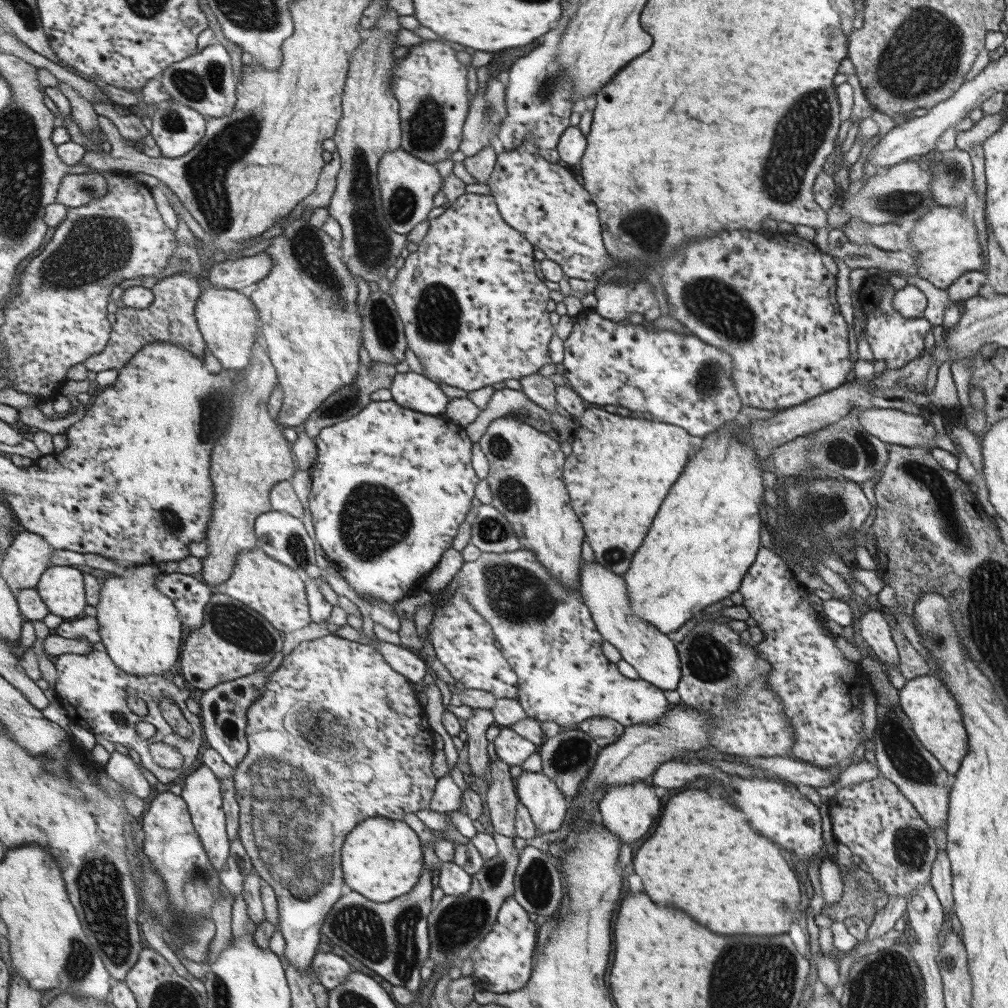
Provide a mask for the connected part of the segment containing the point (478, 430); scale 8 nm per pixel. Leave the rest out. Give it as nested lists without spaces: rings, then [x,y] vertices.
[[[503,388],[495,390],[486,409],[481,411],[474,426],[470,426],[468,434],[471,434],[472,442],[479,442],[486,428],[494,420],[501,417],[510,417],[512,414],[518,414],[531,400],[519,390]]]

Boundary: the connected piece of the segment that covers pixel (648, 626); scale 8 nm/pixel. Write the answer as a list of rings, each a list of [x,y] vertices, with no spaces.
[[[584,561],[582,567],[581,588],[578,592],[582,601],[590,608],[591,618],[599,634],[616,647],[622,655],[622,660],[629,662],[637,670],[641,680],[650,682],[660,690],[678,690],[682,661],[679,658],[679,650],[676,650],[674,642],[666,634],[656,630],[652,623],[634,613],[624,577],[616,576],[614,572],[600,566],[596,561]]]

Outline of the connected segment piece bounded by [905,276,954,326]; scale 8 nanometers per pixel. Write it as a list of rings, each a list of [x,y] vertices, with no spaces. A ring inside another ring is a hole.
[[[906,277],[907,285],[916,285],[927,296],[928,304],[923,312],[923,317],[928,318],[932,325],[942,325],[944,323],[944,313],[953,304],[946,289],[936,288],[930,282],[916,277]]]

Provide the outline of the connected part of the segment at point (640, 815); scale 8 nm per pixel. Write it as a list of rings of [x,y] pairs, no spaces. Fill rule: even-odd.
[[[651,780],[635,782],[624,786],[616,786],[608,791],[599,801],[599,812],[602,822],[610,831],[614,831],[616,836],[619,836],[620,842],[632,844],[640,838],[644,838],[654,820],[660,816],[660,797],[654,793],[654,786]]]

